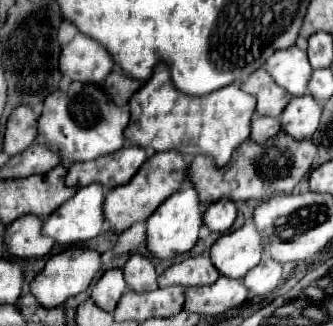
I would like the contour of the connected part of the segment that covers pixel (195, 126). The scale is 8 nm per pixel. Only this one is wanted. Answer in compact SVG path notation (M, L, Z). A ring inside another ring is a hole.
M159 62L153 76L129 100L131 122L125 128L125 138L141 148L177 150L185 156L209 154L217 164L225 166L233 150L251 134L255 114L255 96L245 94L237 84L215 90L207 96L189 96L179 92L171 82L171 72L165 62Z

